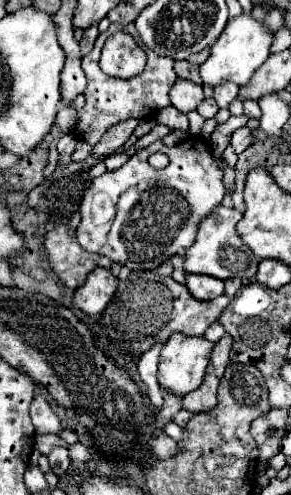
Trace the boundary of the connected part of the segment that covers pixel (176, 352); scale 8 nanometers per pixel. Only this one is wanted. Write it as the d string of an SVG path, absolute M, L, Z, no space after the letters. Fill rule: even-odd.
M174 332L160 354L158 382L178 396L196 390L202 384L212 348L214 342L204 336L182 336Z

